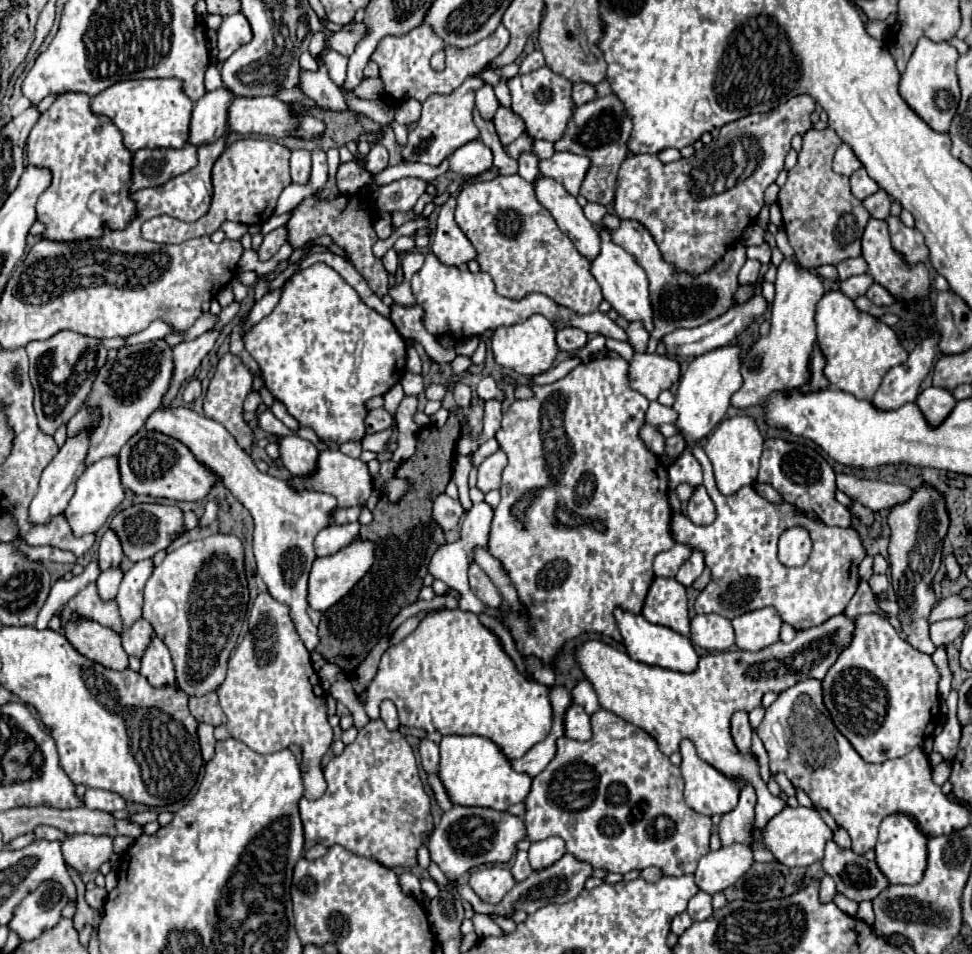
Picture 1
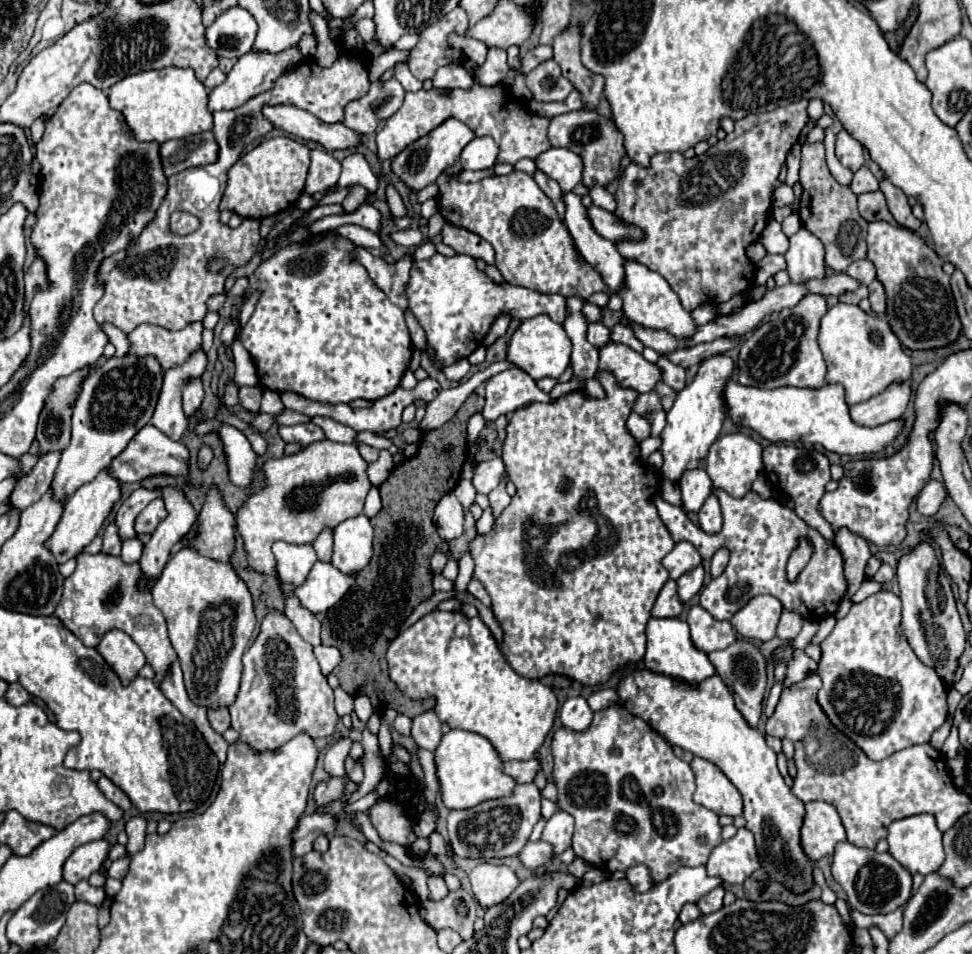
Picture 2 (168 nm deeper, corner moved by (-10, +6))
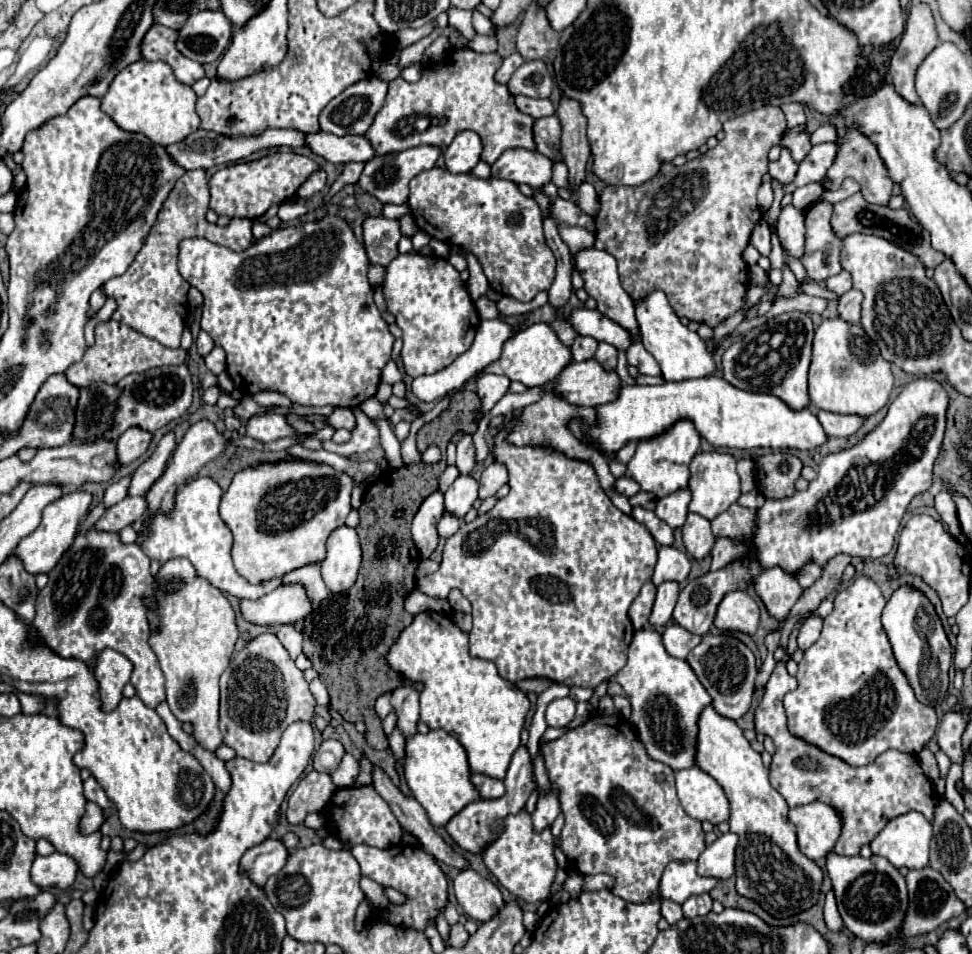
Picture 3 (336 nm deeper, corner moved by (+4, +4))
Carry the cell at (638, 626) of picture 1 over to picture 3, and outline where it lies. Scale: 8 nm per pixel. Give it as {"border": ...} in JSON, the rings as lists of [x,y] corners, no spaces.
{"border":[[[641,628],[635,632],[629,644],[629,658],[625,668],[613,678],[623,686],[631,700],[631,724],[637,736],[649,750],[653,760],[665,762],[673,770],[691,768],[695,764],[695,740],[697,740],[697,714],[711,704],[707,690],[687,660],[667,654],[661,634],[655,628]]]}

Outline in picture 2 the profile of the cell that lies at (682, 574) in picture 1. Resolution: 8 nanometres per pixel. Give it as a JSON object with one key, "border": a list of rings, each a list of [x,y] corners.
{"border":[[[703,566],[683,574],[679,580],[677,580],[677,592],[679,592],[679,600],[683,602],[689,602],[695,594],[699,594],[699,590],[703,588],[703,578],[705,578],[705,570]]]}

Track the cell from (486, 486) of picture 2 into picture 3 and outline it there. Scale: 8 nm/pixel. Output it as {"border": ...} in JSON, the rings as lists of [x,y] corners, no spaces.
{"border":[[[471,474],[459,476],[445,492],[445,508],[455,516],[463,518],[477,500],[477,492],[479,492],[479,482]]]}

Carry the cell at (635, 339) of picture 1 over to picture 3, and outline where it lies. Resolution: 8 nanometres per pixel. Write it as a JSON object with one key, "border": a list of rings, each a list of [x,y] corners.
{"border":[[[599,342],[599,348],[595,352],[595,360],[599,360],[603,364],[605,370],[613,370],[617,366],[617,348],[607,344],[607,342]]]}

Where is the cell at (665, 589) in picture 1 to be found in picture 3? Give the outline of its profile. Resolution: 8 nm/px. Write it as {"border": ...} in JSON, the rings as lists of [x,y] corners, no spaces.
{"border":[[[647,582],[647,584],[641,588],[641,592],[639,592],[637,598],[635,598],[633,604],[631,604],[628,614],[635,631],[648,625],[649,614],[651,614],[653,600],[655,600],[655,592],[657,592],[657,588],[653,586],[653,582]]]}

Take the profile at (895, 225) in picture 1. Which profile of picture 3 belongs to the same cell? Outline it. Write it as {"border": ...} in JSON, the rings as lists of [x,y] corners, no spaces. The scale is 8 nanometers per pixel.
{"border":[[[847,120],[847,134],[845,134],[845,140],[843,144],[839,146],[839,152],[837,152],[837,158],[833,162],[833,166],[827,170],[827,178],[829,178],[829,184],[827,188],[829,190],[837,190],[837,186],[845,180],[845,178],[853,178],[861,184],[861,192],[863,192],[863,198],[869,202],[869,204],[879,204],[879,206],[887,206],[889,204],[889,198],[891,198],[891,190],[893,190],[893,182],[889,182],[887,174],[885,174],[885,166],[877,154],[877,148],[869,142],[869,138],[865,138],[863,134],[857,134],[857,130],[851,126],[851,122]]]}

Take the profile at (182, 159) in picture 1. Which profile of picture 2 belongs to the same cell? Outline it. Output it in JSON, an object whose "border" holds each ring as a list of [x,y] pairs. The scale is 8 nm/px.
{"border":[[[199,132],[193,138],[169,140],[161,144],[161,160],[167,176],[193,166],[213,164],[219,156],[219,146],[215,144],[213,132]]]}

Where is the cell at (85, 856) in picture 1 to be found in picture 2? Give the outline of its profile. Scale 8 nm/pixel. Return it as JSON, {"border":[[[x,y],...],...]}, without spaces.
{"border":[[[95,840],[79,846],[63,866],[63,880],[69,884],[77,884],[87,880],[93,872],[97,872],[107,858],[109,844],[105,840]]]}

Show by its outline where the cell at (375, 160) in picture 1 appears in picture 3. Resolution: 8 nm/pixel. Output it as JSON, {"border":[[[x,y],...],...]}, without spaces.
{"border":[[[463,48],[451,50],[441,62],[427,66],[421,80],[415,84],[409,84],[403,78],[391,80],[385,106],[365,134],[375,154],[381,156],[401,152],[419,144],[435,144],[447,148],[463,130],[473,130],[481,136],[481,160],[489,166],[505,150],[535,150],[535,120],[527,114],[521,114],[507,86],[497,84],[495,80],[495,72],[501,68],[501,62],[503,58],[499,54],[477,54],[471,48]]]}

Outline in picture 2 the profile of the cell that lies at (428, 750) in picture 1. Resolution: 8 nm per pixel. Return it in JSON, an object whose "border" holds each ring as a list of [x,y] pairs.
{"border":[[[433,710],[421,712],[419,716],[413,718],[411,736],[419,748],[425,748],[431,752],[437,748],[437,744],[441,740],[441,722]]]}

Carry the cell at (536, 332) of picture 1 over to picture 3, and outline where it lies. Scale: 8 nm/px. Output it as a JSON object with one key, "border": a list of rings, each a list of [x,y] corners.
{"border":[[[535,322],[535,324],[515,332],[503,344],[503,352],[501,352],[499,360],[491,362],[487,368],[477,372],[473,376],[473,380],[477,380],[479,376],[483,376],[487,372],[493,372],[493,374],[505,374],[511,380],[519,380],[525,386],[541,386],[545,382],[553,382],[553,378],[557,378],[557,374],[561,374],[561,370],[569,362],[571,362],[571,350],[559,342],[557,334],[549,328],[549,324]]]}

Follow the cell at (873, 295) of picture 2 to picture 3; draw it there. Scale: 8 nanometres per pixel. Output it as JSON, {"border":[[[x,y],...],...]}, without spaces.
{"border":[[[851,288],[839,300],[839,316],[851,324],[857,324],[861,320],[861,302],[863,302],[863,294]]]}

